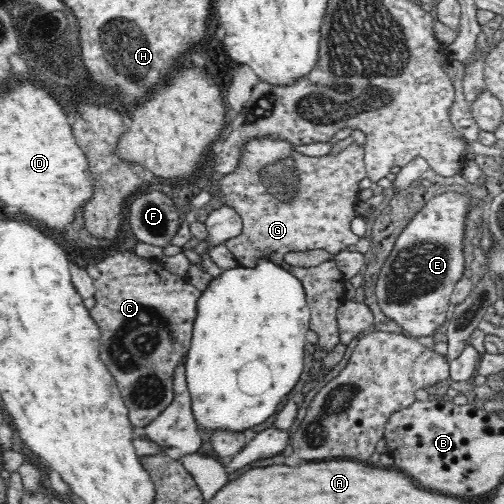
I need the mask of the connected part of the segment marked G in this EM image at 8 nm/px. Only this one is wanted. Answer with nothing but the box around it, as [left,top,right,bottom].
[215,136,366,267]

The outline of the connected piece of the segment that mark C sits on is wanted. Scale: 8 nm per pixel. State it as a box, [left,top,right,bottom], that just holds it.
[82,250,202,427]

